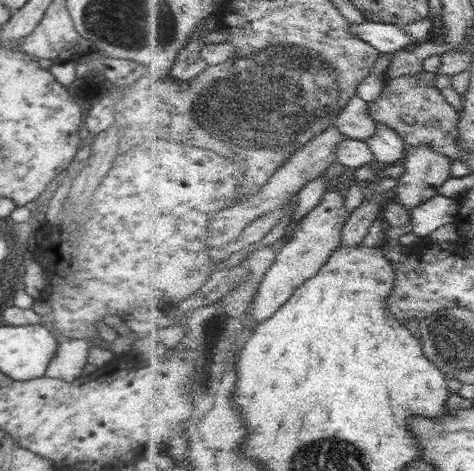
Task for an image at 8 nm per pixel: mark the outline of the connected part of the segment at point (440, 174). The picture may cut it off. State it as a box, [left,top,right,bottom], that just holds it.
[393,144,453,211]

